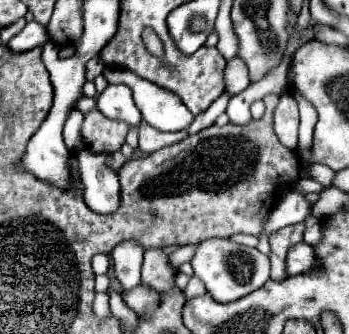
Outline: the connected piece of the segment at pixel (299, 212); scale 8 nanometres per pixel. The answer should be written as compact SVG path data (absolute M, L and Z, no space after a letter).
M288 192L286 196L282 196L280 200L274 202L274 208L270 210L270 216L266 220L266 230L258 236L258 250L264 254L270 254L270 244L268 238L270 234L274 234L276 230L280 230L284 224L296 224L296 222L304 222L304 218L310 214L310 202L304 198L304 194L300 192Z

